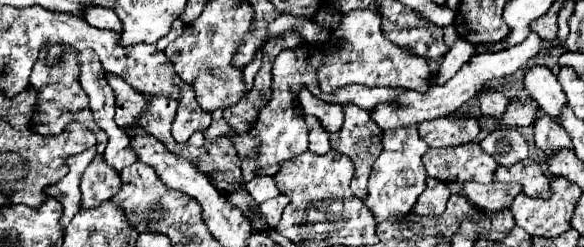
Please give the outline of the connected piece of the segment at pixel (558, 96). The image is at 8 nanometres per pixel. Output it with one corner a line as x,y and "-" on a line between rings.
532,66
524,74
524,88
532,96
532,100
546,110
556,122
560,122
560,108
566,104
566,94
562,92
562,86
558,84
556,76
546,66

